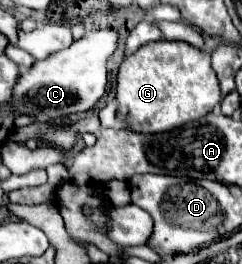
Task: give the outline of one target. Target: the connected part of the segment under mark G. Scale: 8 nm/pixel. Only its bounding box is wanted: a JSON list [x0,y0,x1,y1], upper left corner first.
[117,41,221,133]

